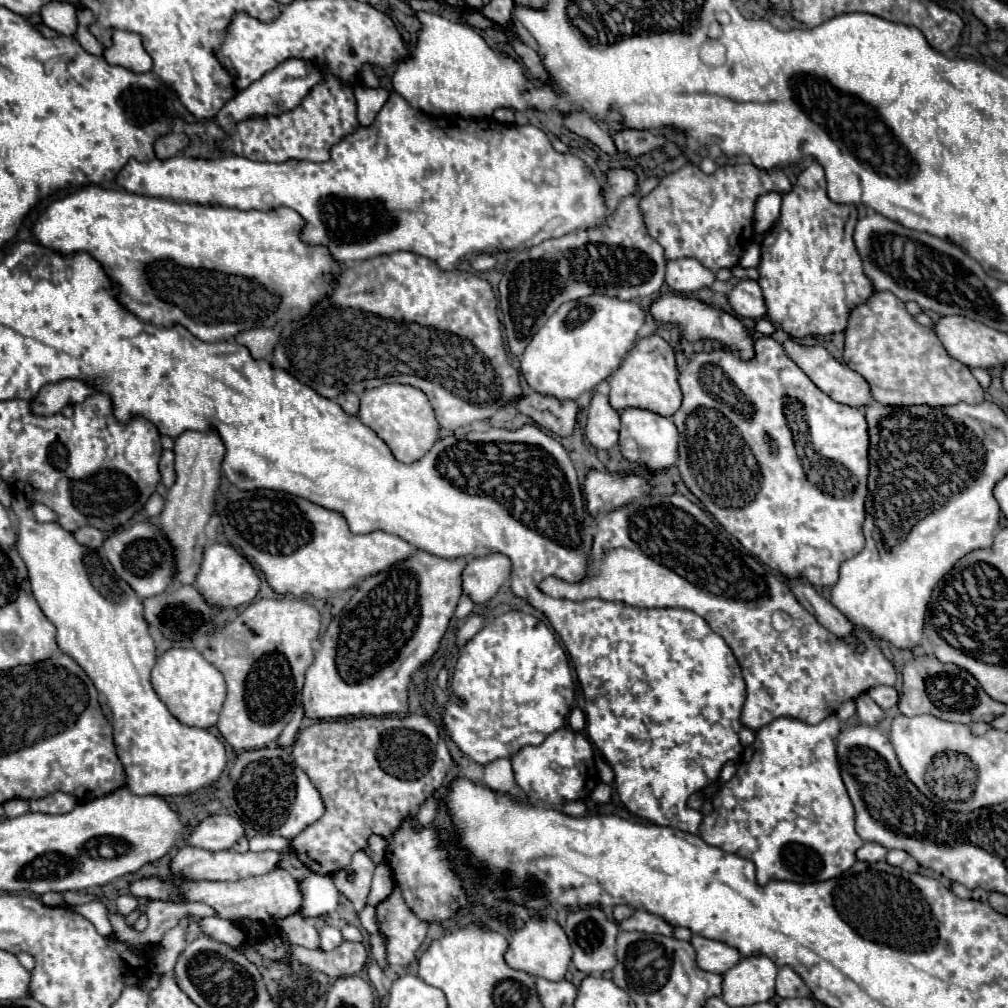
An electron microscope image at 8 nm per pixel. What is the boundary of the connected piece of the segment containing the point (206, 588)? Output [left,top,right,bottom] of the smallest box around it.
[196,544,260,608]

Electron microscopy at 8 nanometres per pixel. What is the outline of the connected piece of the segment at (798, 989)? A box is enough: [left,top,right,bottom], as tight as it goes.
[776,966,810,998]

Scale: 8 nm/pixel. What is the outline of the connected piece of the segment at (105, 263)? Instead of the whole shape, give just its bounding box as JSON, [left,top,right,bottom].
[32,184,336,342]

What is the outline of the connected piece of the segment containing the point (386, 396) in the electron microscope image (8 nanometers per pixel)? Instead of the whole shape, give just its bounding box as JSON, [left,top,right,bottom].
[358,384,440,464]

